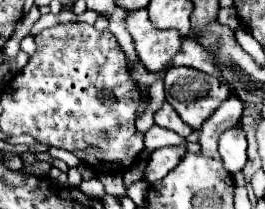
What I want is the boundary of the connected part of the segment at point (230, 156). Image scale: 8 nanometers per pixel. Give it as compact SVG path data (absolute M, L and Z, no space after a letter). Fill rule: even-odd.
M233 126L229 130L225 130L219 138L219 154L223 158L225 168L235 174L239 170L243 170L245 162L247 162L247 138L245 138L245 130L239 126Z

